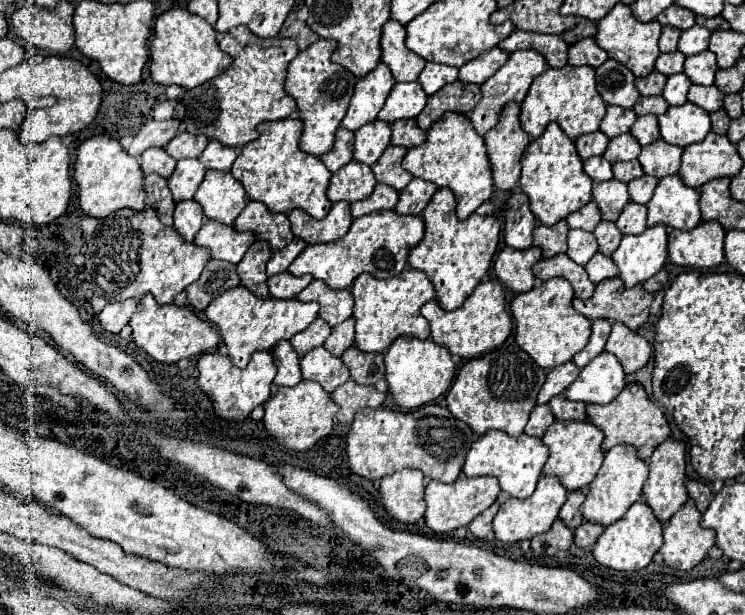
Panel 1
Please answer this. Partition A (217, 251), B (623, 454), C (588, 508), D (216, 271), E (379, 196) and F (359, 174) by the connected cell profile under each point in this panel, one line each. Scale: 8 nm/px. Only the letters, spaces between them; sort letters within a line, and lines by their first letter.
A
B C
D
E
F

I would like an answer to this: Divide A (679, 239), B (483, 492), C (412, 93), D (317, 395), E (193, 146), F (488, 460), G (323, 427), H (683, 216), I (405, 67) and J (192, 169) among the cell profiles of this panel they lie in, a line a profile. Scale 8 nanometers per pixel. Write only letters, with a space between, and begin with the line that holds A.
A
B
C
D G
E
F
H
I
J

